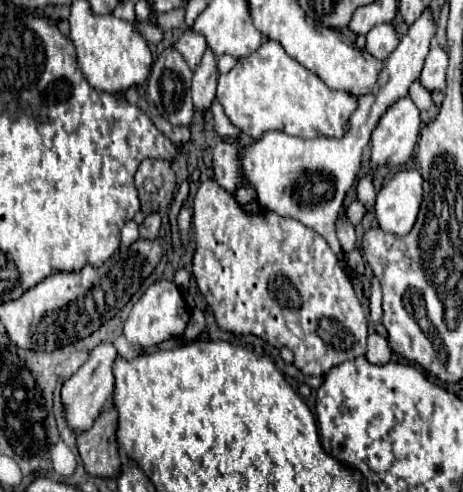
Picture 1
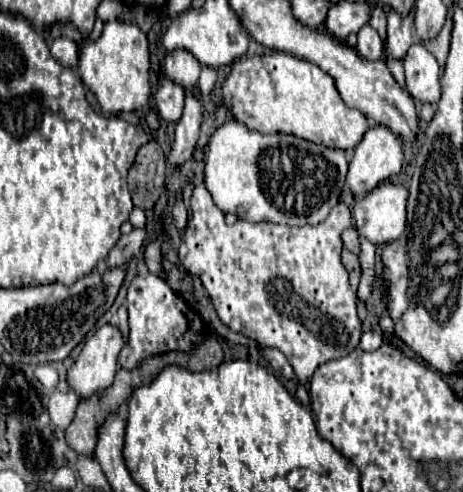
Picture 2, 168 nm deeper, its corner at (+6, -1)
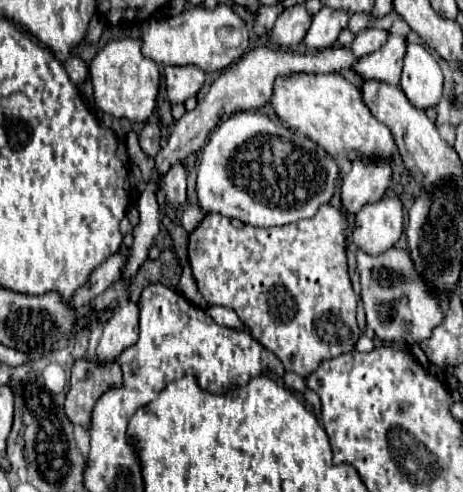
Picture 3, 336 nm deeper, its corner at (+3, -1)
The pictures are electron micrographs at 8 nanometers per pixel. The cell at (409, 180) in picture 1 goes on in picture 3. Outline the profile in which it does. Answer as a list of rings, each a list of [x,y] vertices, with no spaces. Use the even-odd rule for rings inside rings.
[[[383,196],[377,202],[365,204],[361,212],[355,216],[355,226],[353,226],[353,242],[355,246],[363,248],[369,254],[381,254],[389,250],[403,234],[403,220],[405,220],[405,208],[403,202],[397,196]]]

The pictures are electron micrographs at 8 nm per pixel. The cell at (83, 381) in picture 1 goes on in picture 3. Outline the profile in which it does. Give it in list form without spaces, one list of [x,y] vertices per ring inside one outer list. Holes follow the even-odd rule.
[[[123,302],[113,312],[113,316],[101,324],[103,332],[95,350],[95,362],[111,364],[119,358],[123,350],[133,346],[137,342],[137,324],[139,324],[137,304]]]

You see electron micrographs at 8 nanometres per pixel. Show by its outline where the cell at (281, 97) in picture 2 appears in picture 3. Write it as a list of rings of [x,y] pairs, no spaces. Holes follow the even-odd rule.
[[[295,72],[289,76],[277,76],[273,84],[271,106],[279,120],[283,120],[291,130],[305,134],[333,158],[357,160],[359,156],[373,154],[391,158],[395,150],[391,130],[365,108],[359,88],[345,80],[339,72],[329,74]]]

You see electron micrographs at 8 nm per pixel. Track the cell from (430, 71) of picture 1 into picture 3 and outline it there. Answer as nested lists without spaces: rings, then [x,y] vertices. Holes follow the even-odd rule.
[[[407,46],[399,86],[415,108],[425,110],[439,104],[443,94],[443,72],[425,46]]]

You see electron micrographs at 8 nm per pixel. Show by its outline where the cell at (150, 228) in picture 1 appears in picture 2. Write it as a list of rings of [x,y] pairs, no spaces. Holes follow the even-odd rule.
[[[132,230],[130,234],[122,236],[108,254],[108,268],[118,268],[128,264],[134,256],[140,254],[144,240],[146,240],[146,230]]]

